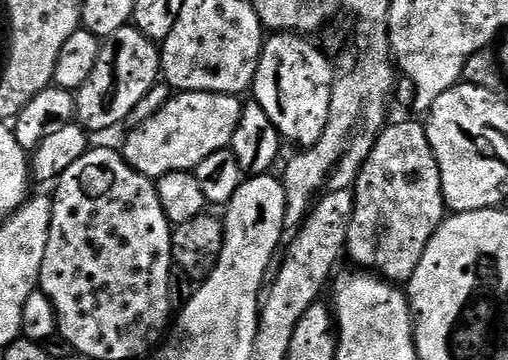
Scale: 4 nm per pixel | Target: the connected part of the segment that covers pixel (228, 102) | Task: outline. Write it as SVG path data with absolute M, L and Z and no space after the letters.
M178 92L157 114L151 116L141 126L124 134L124 159L132 169L150 179L156 179L168 173L195 171L199 167L199 163L203 163L203 159L207 159L207 155L215 155L215 151L223 151L232 146L235 127L239 127L242 104L242 98L235 93Z

